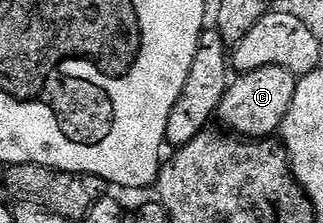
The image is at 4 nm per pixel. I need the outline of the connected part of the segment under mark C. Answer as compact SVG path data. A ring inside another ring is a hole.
M278 66L241 73L224 94L222 105L218 107L217 119L222 120L223 129L238 138L261 140L273 137L281 129L292 106L297 85L298 77Z

